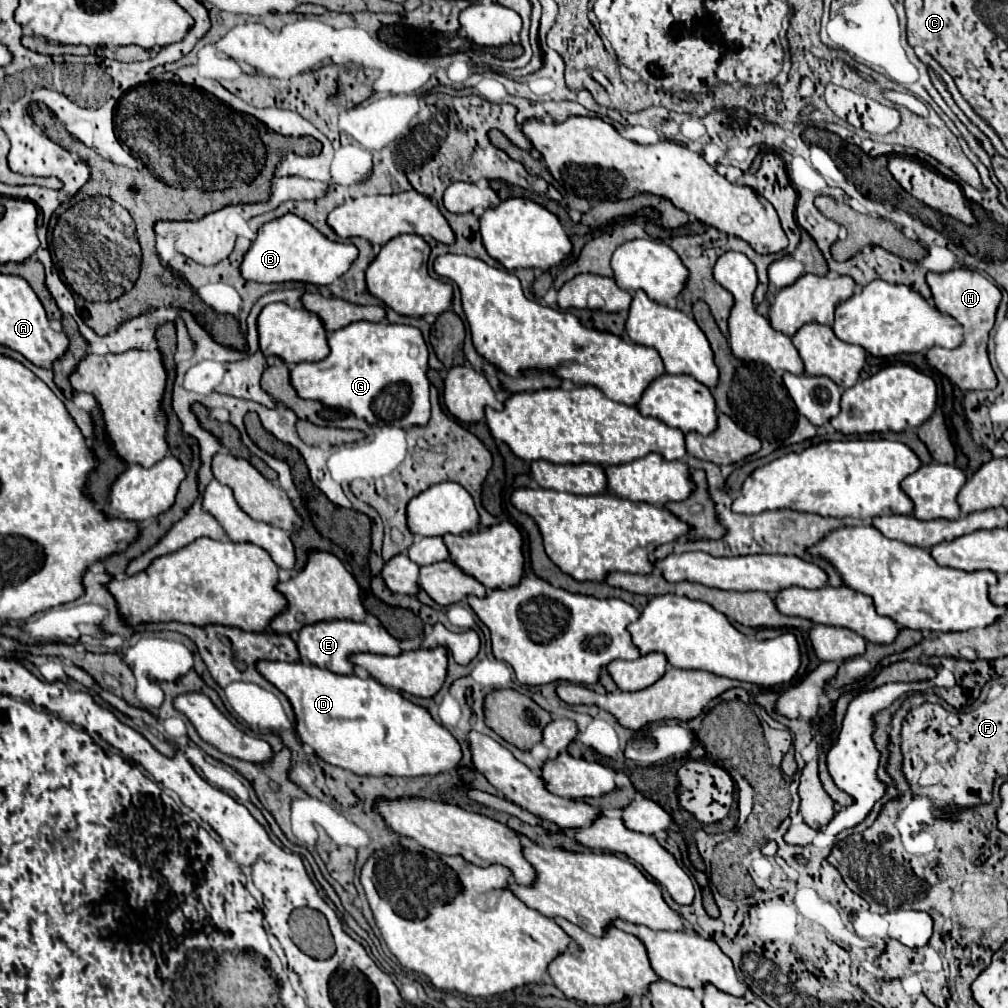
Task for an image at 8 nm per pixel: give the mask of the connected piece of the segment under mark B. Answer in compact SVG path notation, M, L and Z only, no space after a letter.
M287 213L279 219L265 223L257 231L257 239L243 257L241 275L247 281L257 281L257 283L301 281L313 285L329 285L351 267L357 255L359 251L353 243L329 241L321 231L311 227L311 223L299 219L295 213Z

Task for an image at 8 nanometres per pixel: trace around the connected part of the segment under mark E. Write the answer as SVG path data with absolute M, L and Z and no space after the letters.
M323 621L323 623L307 625L299 631L297 647L303 661L309 661L321 669L329 669L339 675L353 673L355 665L349 661L349 657L355 653L377 653L377 655L403 653L399 641L393 635L389 635L383 625L369 625L369 623L355 623L355 621Z

